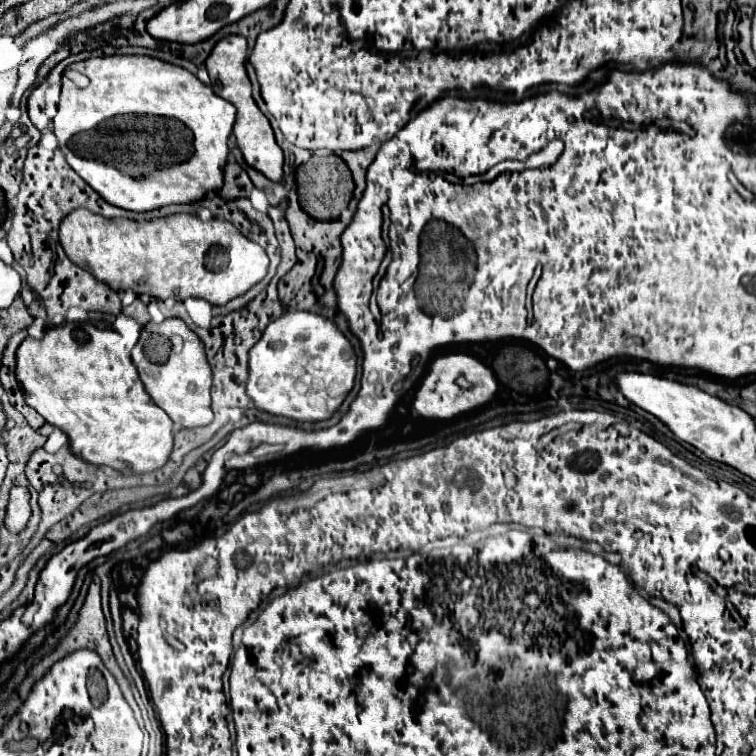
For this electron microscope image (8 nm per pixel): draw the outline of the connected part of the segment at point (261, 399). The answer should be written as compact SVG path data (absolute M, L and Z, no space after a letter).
M287 311L279 319L267 325L263 337L249 351L249 383L247 395L253 405L295 421L321 421L333 415L333 411L343 403L345 395L353 389L357 373L357 357L345 339L345 335L321 315L309 311Z

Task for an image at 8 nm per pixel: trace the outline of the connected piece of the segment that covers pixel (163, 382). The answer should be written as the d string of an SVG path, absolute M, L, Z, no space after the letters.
M171 317L163 323L147 323L131 351L131 359L139 371L145 391L163 411L167 411L173 423L183 427L203 427L213 421L211 367L205 357L203 341L189 327L185 331L183 319Z

